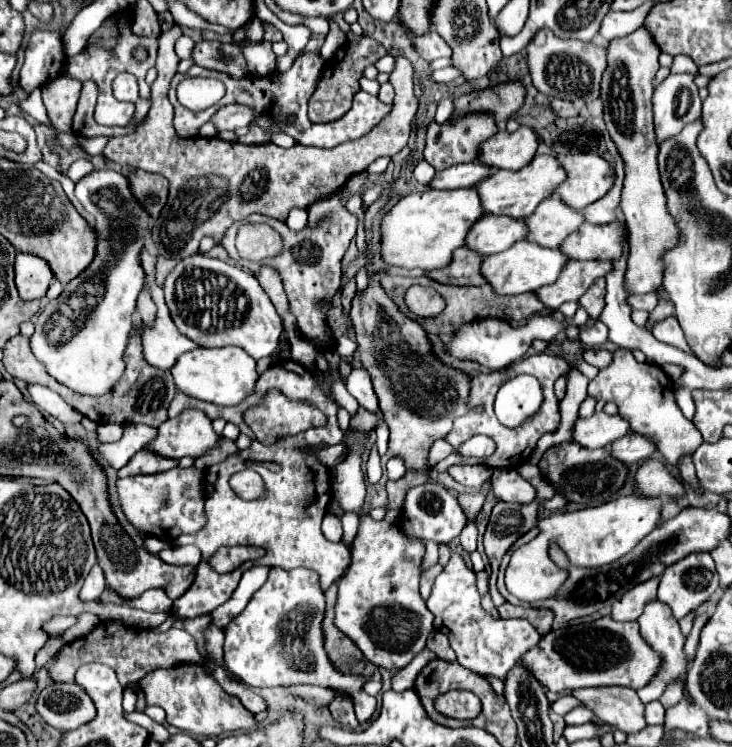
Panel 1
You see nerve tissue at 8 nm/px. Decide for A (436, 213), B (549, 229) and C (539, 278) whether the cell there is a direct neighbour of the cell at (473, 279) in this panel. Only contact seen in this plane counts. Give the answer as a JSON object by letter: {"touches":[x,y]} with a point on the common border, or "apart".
{"A":{"touches":[447,263]},"B":"apart","C":{"touches":[480,272]}}

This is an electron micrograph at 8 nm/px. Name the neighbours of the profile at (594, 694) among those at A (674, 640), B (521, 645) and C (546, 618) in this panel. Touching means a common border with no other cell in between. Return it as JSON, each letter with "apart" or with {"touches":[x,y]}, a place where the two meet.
{"A":{"touches":[640,698]},"B":"apart","C":"apart"}

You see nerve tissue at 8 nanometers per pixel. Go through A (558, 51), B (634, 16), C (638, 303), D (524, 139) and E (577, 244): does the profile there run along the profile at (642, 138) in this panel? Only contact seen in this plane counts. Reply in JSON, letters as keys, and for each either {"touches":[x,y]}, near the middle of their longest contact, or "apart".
{"A":{"touches":[604,70]},"B":{"touches":[625,35]},"C":{"touches":[642,293]},"D":"apart","E":{"touches":[627,229]}}

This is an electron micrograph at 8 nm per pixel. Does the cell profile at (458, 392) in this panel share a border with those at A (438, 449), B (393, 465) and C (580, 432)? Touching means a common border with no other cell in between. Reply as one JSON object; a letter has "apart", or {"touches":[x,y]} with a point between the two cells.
{"A":{"touches":[428,452]},"B":{"touches":[402,459]},"C":"apart"}

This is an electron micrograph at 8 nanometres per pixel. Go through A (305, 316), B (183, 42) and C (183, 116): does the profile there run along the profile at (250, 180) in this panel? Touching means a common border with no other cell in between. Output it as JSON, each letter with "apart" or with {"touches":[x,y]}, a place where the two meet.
{"A":{"touches":[324,198]},"B":{"touches":[174,48]},"C":{"touches":[174,111]}}

